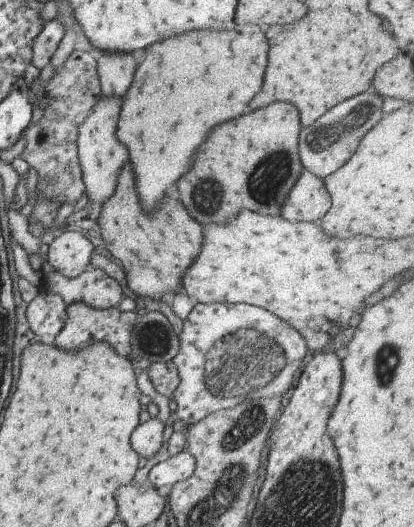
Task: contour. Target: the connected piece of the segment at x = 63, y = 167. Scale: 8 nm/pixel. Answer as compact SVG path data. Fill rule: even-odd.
M73 50L63 66L54 69L53 77L45 86L45 95L51 98L47 108L43 109L43 114L35 124L29 126L20 135L25 139L25 146L20 152L20 156L28 166L35 168L37 172L36 189L44 196L44 199L59 201L60 206L65 202L77 201L79 195L84 191L80 164L78 163L76 151L76 134L79 124L84 121L87 113L90 113L96 96L100 94L100 82L96 73L96 60L87 52Z

